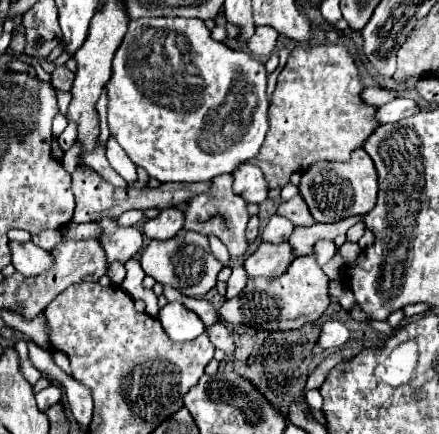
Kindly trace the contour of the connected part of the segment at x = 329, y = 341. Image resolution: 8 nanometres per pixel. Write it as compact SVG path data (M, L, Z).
M324 321L322 331L318 337L318 347L324 349L326 353L334 353L346 345L350 339L350 331L340 323L340 321Z

